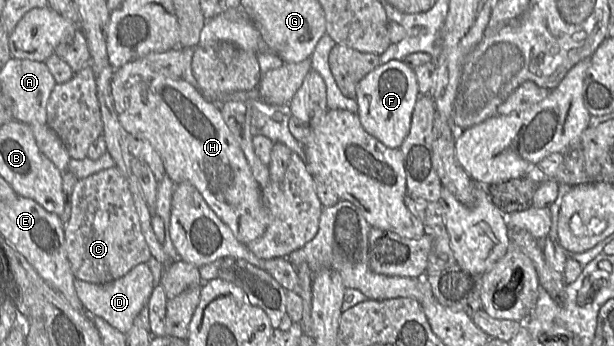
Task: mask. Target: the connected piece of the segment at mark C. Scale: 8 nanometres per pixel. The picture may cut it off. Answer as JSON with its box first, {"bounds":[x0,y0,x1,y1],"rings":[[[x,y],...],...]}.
{"bounds":[64,166,150,284],"rings":[[[117,166],[78,179],[70,203],[71,215],[64,225],[64,237],[75,278],[94,284],[109,283],[150,259],[132,194]]]}

